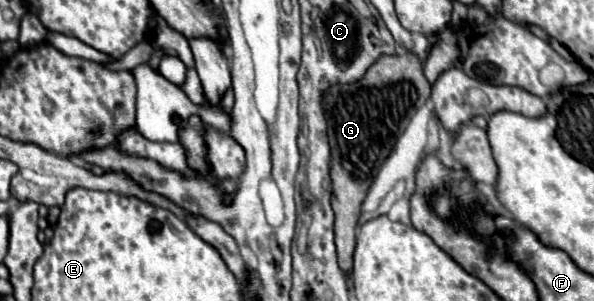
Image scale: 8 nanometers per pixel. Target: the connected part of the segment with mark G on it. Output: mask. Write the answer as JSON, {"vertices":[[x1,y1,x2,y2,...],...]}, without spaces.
{"vertices":[[392,54,392,56,380,56,360,80,350,82,350,84,334,84,324,92,324,114,326,114,326,124,328,124,328,142,330,142,330,178,332,178,332,210,334,210,334,234,336,234,336,248,338,248,338,262,344,272,350,272,352,268,352,254,354,254,354,228,358,224,358,214,360,214,360,204,368,192,368,186,372,178,376,176,378,168,384,164,384,160,390,156,396,140,404,134,410,118,416,114,416,110,426,102,430,96,432,86,424,78,422,72,422,62,414,54]]}

